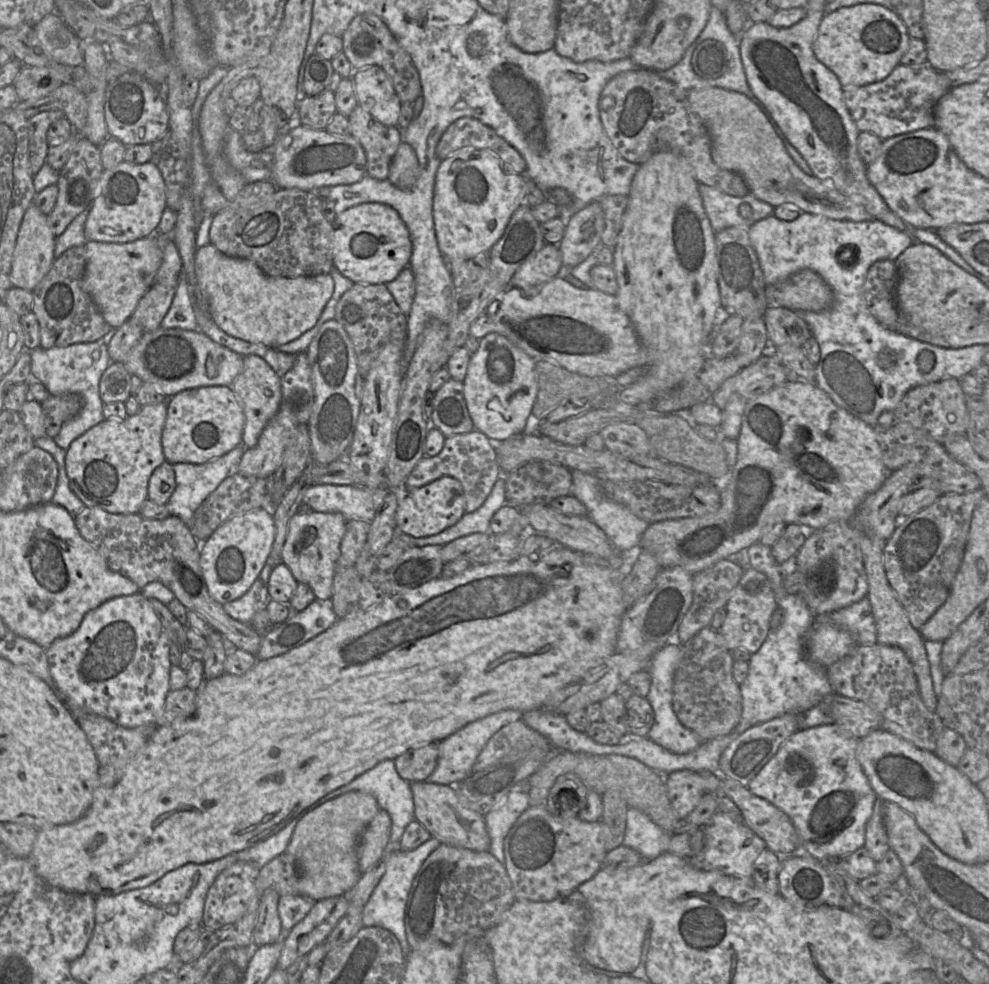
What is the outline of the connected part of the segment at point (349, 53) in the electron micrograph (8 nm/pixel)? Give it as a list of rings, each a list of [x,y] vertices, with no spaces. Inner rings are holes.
[[[374,14],[356,16],[341,38],[342,52],[354,70],[369,66],[381,67],[391,78],[402,103],[413,103],[421,95],[421,80],[412,58],[378,16]]]

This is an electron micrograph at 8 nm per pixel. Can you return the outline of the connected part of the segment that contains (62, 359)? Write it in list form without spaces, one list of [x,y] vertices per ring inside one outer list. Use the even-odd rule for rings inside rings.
[[[112,328],[94,342],[76,343],[50,349],[43,349],[39,346],[30,351],[31,378],[33,380],[40,381],[51,395],[78,393],[83,398],[83,407],[80,413],[65,422],[58,435],[53,439],[59,447],[65,450],[69,448],[73,440],[105,419],[103,415],[104,402],[99,393],[99,382],[111,362],[108,346],[115,331],[116,329]]]

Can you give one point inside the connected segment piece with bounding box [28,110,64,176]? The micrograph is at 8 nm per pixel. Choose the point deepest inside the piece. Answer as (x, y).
(38, 124)

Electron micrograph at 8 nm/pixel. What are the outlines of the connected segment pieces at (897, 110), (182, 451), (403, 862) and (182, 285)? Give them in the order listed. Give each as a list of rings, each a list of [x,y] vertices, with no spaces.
[[[928,62],[919,66],[906,66],[900,63],[882,81],[843,88],[843,97],[859,131],[872,132],[881,140],[886,140],[918,129],[935,127],[935,106],[951,88],[947,75],[934,69]]]
[[[231,385],[185,389],[168,398],[162,432],[165,461],[202,464],[220,457],[242,443],[244,424],[243,407]]]
[[[431,837],[414,850],[394,850],[387,859],[386,869],[367,904],[363,908],[363,927],[378,926],[392,932],[398,939],[402,950],[411,951],[405,928],[405,909],[414,877],[430,853],[441,843]]]
[[[181,271],[172,303],[160,326],[162,328],[181,328],[198,330],[195,317],[195,304],[186,276]]]

